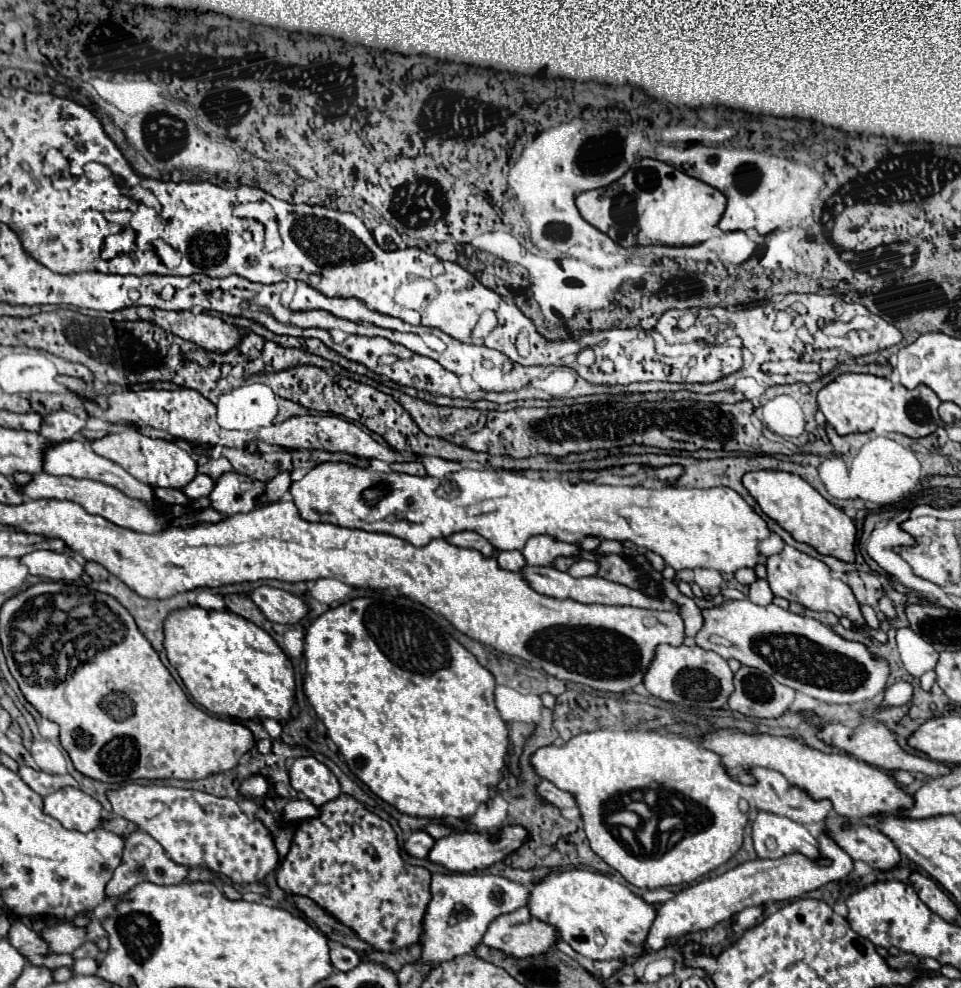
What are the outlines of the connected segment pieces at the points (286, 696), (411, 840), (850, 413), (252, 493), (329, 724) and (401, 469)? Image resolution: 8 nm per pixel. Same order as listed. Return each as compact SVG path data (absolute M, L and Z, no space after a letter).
M198 605L178 609L164 623L164 649L182 677L192 700L218 717L240 721L274 719L286 723L292 717L294 667L276 641L254 623L230 611L204 611Z
M414 831L406 841L404 841L404 851L410 857L416 859L424 859L428 855L428 849L434 845L434 839L430 835L426 835L424 831Z
M846 373L818 393L818 409L824 413L826 421L836 429L838 435L866 433L866 431L874 433L896 431L912 439L928 437L938 427L942 427L938 407L940 399L926 385L918 385L916 389L910 391L904 389L904 385L900 383L896 385L890 379L874 375Z
M224 473L220 481L214 483L214 491L208 495L208 499L212 501L212 507L218 513L230 517L254 509L254 497L264 491L264 483L254 483L254 489L244 491L240 487L244 479L246 477L240 473Z
M384 597L384 599L352 599L350 603L344 603L336 609L326 611L320 615L306 631L304 637L304 657L306 657L306 679L304 679L304 693L314 707L318 719L326 725L328 737L338 745L340 753L344 755L350 771L368 785L368 789L396 807L404 815L412 817L426 817L426 819L444 819L444 817L472 817L476 815L478 807L482 803L490 801L490 785L498 787L498 783L504 777L506 767L506 755L510 751L510 737L508 727L500 719L500 713L494 705L494 675L484 669L476 657L466 651L446 629L430 621L424 613L418 613L414 601L404 597Z
M392 463L390 465L392 471L398 471L398 473L406 473L406 475L420 475L424 477L426 475L426 469L422 463Z

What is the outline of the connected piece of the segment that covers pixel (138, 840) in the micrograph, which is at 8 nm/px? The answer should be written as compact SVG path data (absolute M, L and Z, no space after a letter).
M134 831L130 837L126 837L122 865L114 871L114 877L106 885L106 895L108 897L122 897L128 889L132 889L134 885L144 883L144 881L150 881L156 885L174 885L174 883L184 881L186 871L188 869L184 865L176 865L172 859L168 859L164 849L160 847L160 843L154 841L152 837L148 837L148 833Z

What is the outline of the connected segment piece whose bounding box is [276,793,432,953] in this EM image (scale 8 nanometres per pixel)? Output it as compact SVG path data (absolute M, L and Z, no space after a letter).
M342 793L336 801L322 805L318 817L300 823L290 851L276 873L276 883L282 891L312 899L318 907L322 907L342 925L350 927L376 951L398 953L398 949L412 947L422 937L422 919L428 909L428 901L432 899L430 877L432 873L428 869L404 863L400 857L396 833L388 821L370 813L354 797Z

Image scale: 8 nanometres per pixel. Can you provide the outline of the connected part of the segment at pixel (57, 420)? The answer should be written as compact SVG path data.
M54 411L50 415L44 417L42 421L42 429L40 429L40 435L46 437L48 441L68 441L72 439L78 431L82 431L86 427L86 421L80 419L78 415L70 413L70 411Z

